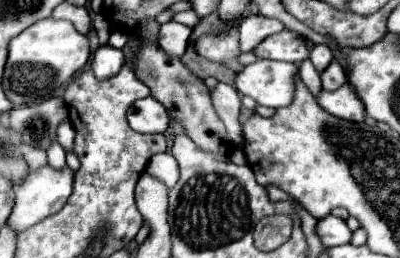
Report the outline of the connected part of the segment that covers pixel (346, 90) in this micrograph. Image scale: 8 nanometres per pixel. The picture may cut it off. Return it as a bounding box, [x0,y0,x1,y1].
[318,82,366,122]

